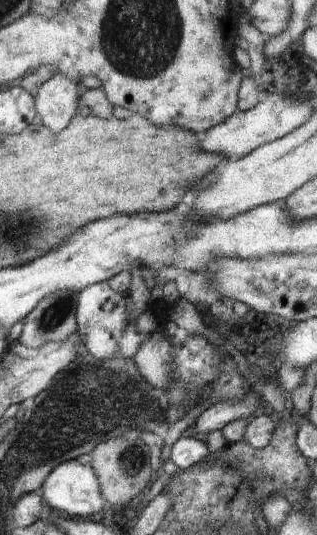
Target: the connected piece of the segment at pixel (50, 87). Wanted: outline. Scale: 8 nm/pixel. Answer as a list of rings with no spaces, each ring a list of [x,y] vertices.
[[[56,73],[45,81],[35,97],[41,124],[53,132],[63,131],[75,117],[79,95],[79,85],[65,74]]]

